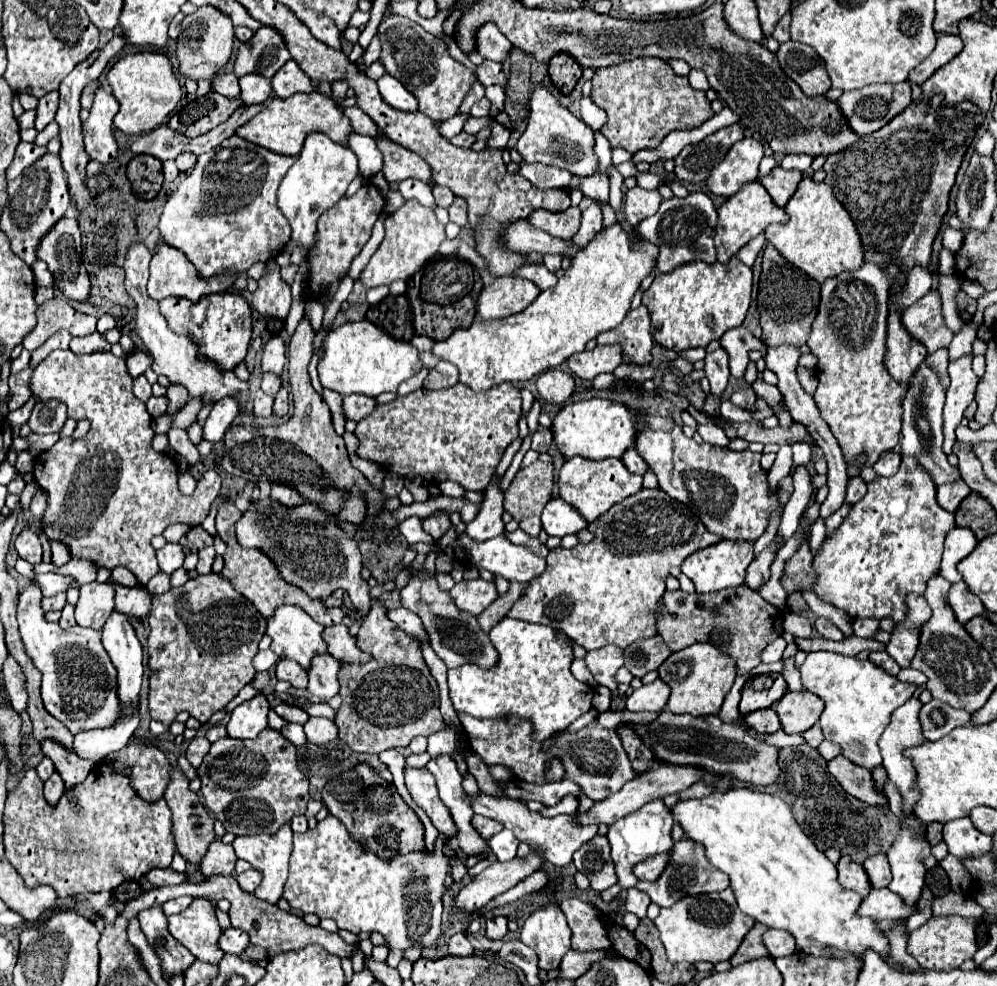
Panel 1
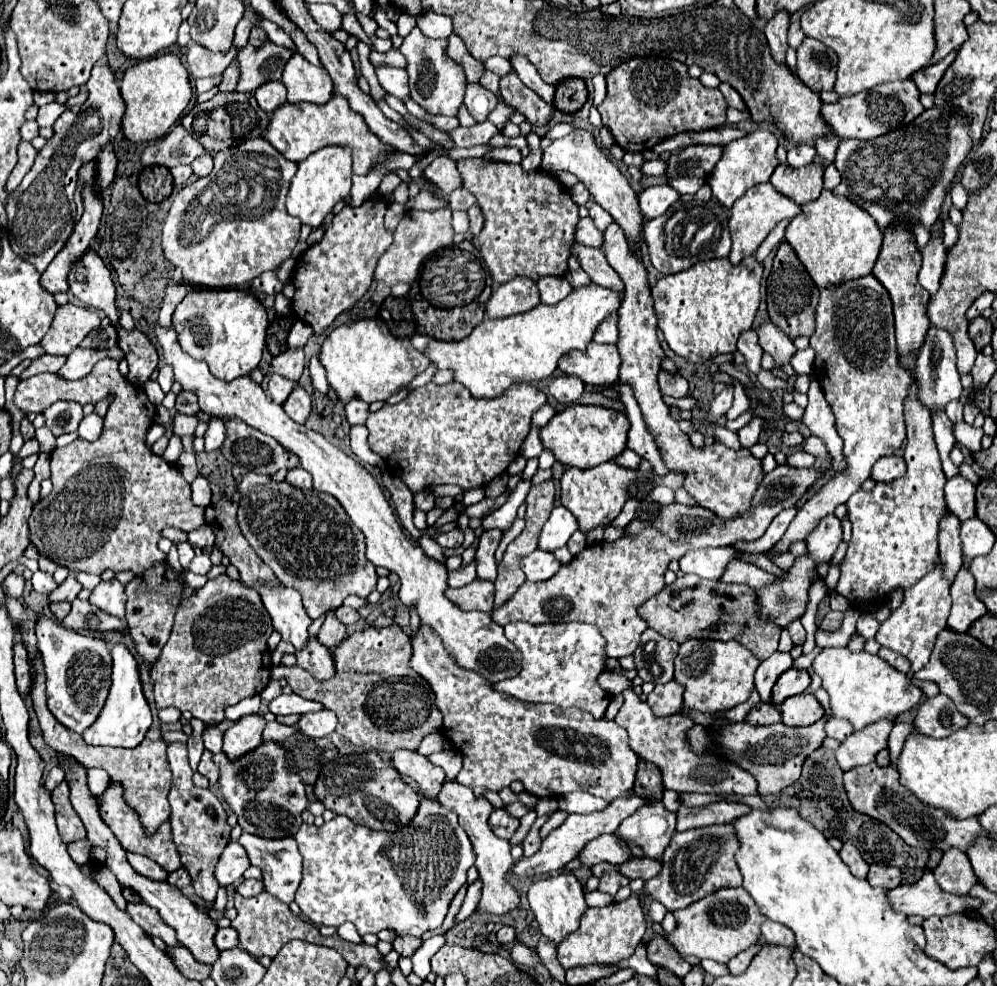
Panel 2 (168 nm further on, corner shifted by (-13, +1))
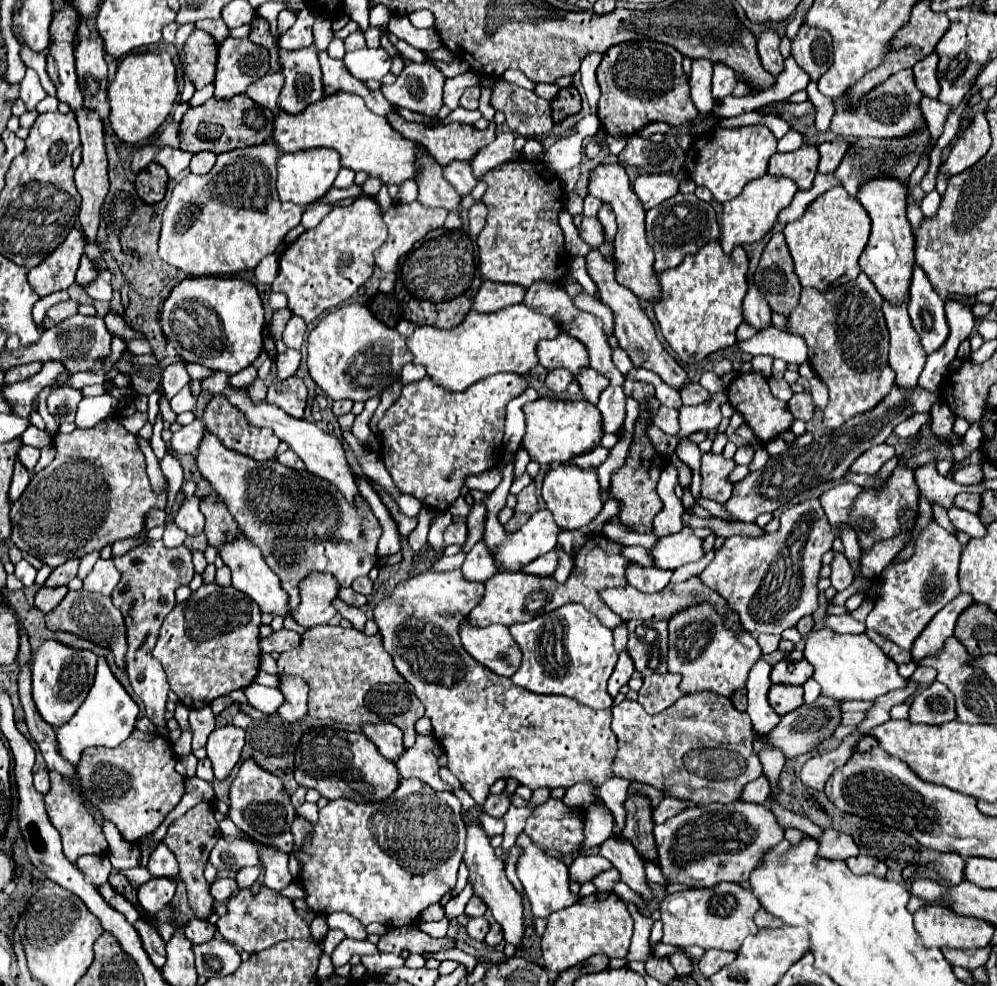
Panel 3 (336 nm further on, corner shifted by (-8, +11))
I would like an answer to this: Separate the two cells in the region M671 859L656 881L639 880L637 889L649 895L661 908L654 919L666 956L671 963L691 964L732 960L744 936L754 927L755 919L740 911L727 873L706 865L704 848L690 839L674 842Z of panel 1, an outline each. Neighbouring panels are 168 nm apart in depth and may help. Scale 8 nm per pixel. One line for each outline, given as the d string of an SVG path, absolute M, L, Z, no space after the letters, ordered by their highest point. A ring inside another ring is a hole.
M683 838L674 842L671 851L671 859L664 873L656 881L639 880L637 889L649 895L651 902L657 903L660 908L671 907L685 895L708 894L723 891L730 885L727 873L720 869L706 865L704 848L698 843L691 842L690 839Z
M729 886L720 892L685 895L671 907L661 908L653 923L659 931L666 956L671 963L694 964L710 961L716 964L719 961L732 960L744 936L754 927L755 919L740 911L734 892Z

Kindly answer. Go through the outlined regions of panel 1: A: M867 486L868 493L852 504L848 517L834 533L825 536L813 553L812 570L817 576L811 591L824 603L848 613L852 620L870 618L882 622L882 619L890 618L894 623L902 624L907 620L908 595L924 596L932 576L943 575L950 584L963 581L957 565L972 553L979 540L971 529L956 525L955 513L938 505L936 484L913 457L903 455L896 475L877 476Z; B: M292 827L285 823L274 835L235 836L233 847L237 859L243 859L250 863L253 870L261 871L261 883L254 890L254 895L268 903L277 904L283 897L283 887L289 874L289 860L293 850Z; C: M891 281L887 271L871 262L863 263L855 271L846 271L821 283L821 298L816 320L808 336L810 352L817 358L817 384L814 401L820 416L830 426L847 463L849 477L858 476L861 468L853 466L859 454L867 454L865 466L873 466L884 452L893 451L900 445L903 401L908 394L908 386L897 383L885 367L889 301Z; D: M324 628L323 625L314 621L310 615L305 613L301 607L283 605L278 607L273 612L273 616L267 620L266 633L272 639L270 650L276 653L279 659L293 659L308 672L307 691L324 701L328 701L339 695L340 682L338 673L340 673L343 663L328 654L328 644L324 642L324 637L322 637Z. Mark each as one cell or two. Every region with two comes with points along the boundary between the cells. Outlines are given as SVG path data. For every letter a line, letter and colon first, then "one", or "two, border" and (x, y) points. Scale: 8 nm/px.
A: two, border (956, 526), (947, 533), (944, 539), (939, 574)
B: one
C: one
D: two, border (329, 654), (318, 654), (311, 661), (307, 671)

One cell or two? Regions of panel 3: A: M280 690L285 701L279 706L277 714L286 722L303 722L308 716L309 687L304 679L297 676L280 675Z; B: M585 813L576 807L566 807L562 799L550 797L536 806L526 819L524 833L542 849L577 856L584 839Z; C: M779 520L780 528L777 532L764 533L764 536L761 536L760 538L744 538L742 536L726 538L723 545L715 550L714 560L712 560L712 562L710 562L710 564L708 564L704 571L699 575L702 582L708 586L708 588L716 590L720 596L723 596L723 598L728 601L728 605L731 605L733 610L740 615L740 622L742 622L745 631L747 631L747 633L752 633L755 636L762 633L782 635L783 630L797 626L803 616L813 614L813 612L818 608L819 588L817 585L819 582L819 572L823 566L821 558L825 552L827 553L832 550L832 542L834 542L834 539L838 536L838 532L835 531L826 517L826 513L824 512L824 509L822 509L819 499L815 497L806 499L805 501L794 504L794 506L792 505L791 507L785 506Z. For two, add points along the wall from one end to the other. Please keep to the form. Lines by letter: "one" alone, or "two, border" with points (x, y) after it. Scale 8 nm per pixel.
A: one
B: one
C: one

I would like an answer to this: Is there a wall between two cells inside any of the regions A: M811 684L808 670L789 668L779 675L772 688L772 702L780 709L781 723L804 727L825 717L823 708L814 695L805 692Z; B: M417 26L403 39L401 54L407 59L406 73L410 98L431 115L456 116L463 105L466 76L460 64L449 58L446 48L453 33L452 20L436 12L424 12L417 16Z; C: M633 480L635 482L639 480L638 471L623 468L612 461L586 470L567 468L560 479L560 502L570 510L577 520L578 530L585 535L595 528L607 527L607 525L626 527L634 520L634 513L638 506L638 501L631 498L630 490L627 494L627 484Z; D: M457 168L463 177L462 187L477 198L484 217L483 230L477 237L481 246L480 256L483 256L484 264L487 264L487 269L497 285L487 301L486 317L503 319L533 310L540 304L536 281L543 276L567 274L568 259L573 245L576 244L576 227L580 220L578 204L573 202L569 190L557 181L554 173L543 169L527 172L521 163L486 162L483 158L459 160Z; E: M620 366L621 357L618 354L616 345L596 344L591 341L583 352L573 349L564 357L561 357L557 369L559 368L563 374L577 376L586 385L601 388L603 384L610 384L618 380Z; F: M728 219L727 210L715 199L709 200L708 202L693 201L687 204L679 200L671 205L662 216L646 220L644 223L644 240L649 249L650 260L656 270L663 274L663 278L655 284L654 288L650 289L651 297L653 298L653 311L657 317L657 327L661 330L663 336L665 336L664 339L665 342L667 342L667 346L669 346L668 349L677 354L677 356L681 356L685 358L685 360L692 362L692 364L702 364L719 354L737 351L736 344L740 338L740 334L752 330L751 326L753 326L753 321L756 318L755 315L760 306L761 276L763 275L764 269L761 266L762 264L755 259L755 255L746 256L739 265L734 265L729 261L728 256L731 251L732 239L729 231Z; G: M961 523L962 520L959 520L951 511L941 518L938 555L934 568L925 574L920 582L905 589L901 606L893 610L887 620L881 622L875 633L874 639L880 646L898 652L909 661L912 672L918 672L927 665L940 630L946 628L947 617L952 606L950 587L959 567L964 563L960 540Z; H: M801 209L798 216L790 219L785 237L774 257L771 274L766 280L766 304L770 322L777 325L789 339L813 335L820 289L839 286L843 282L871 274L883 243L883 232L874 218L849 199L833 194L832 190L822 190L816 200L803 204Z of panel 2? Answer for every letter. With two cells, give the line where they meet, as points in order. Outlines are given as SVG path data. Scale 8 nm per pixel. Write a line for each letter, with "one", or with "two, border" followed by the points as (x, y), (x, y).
A: two, border (804, 692), (787, 697), (777, 706)
B: two, border (415, 27), (418, 27), (428, 37), (447, 39)
C: two, border (630, 498), (610, 522), (611, 524)
D: two, border (535, 281), (528, 277), (515, 276), (511, 280), (497, 285)
E: one
F: two, border (727, 257), (713, 257), (697, 261), (686, 269), (663, 276)
G: two, border (939, 554), (941, 570), (951, 581)
H: two, border (784, 239), (788, 242), (813, 283), (819, 289)

